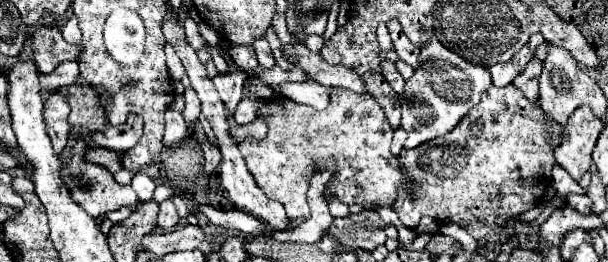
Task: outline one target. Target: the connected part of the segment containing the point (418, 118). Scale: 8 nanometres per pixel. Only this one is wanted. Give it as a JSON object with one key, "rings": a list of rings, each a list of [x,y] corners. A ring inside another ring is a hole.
{"rings":[[[435,36],[429,39],[425,47],[421,47],[419,67],[405,83],[405,91],[401,95],[401,127],[409,135],[403,149],[419,147],[423,141],[449,133],[461,121],[463,113],[479,103],[481,93],[492,85],[492,78],[486,67],[469,59],[471,57],[459,57],[459,53],[453,53],[449,45],[437,41]]]}

